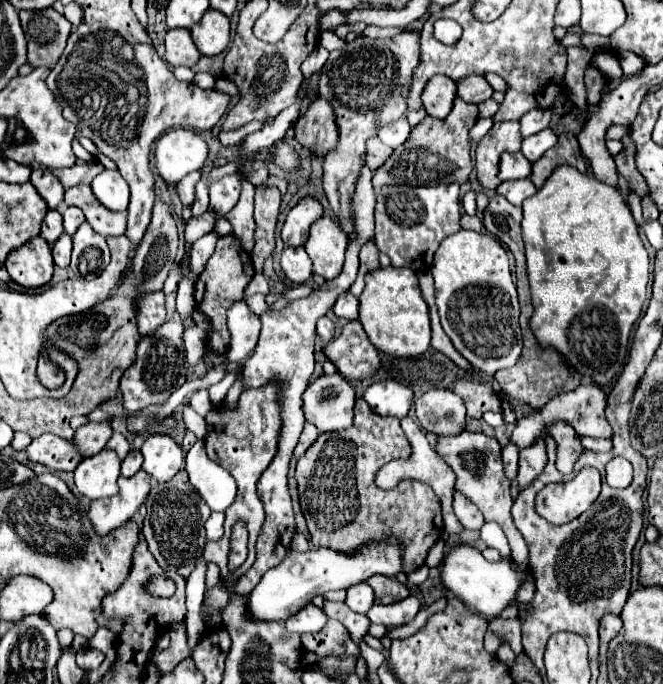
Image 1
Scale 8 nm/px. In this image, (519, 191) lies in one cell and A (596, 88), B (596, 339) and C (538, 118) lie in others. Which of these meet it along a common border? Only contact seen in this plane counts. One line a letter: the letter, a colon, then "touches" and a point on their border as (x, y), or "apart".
A: apart
B: touches (528, 197)
C: apart

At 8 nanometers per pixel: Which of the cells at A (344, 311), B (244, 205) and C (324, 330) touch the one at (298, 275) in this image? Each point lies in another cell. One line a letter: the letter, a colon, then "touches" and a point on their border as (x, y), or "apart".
A: apart
B: apart
C: apart

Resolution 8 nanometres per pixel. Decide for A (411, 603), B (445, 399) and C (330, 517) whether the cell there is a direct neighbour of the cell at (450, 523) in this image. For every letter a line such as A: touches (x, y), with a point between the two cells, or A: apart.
A: apart
B: touches (419, 424)
C: touches (409, 479)

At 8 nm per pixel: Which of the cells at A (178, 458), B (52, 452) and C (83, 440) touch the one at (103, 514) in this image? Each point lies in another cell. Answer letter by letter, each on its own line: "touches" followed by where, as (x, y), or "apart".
A: touches (148, 474)
B: apart
C: apart

